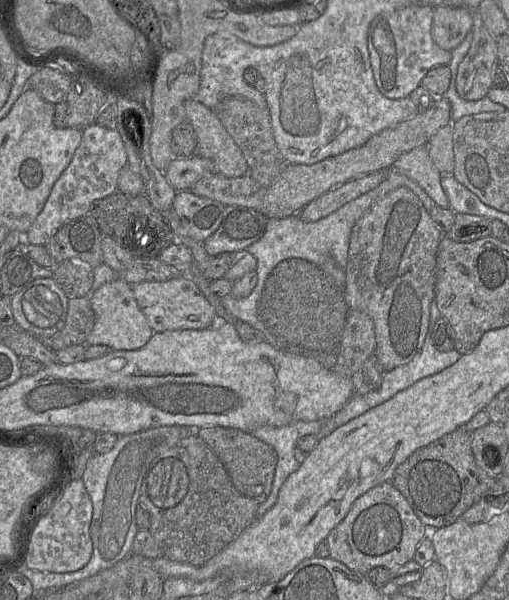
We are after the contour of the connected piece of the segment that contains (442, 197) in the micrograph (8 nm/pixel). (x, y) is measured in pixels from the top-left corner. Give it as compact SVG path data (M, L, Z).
M427 144L401 154L392 168L415 181L438 207L449 209L448 198L441 186L442 174L433 164Z

